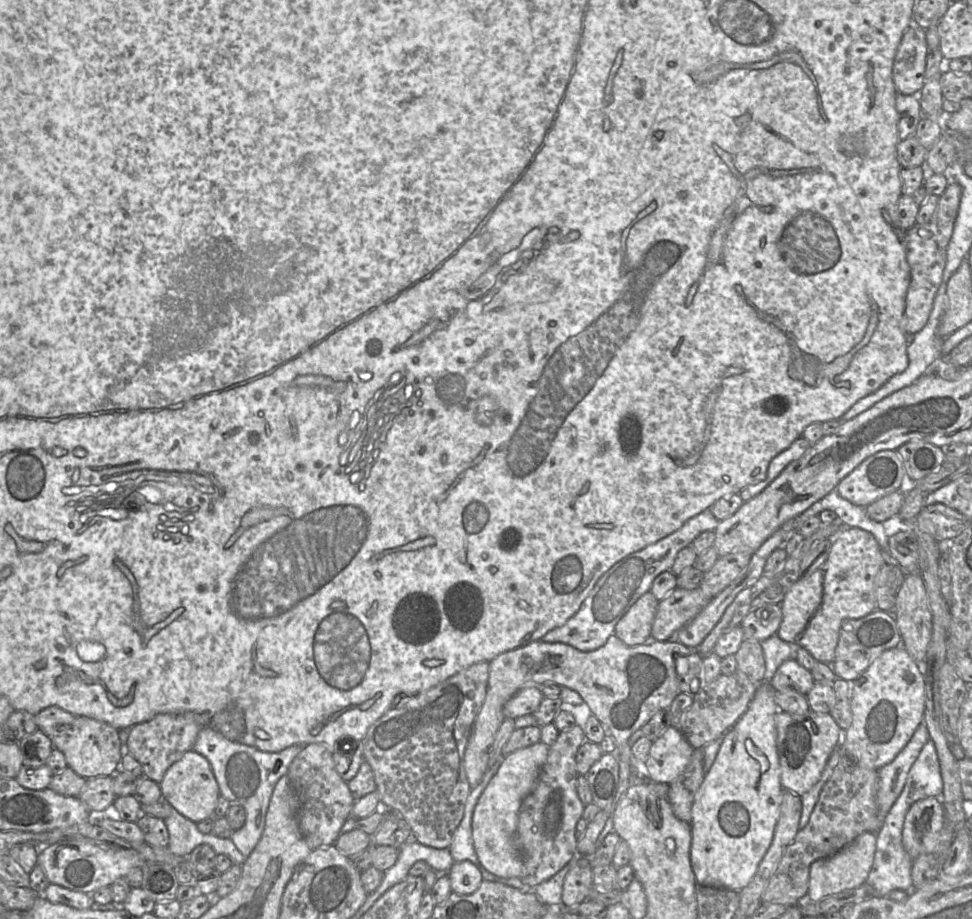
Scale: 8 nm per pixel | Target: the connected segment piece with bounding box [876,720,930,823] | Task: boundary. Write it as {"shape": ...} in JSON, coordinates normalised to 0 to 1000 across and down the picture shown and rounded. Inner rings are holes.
{"shape":[[[949,783],[936,806],[925,820],[903,838],[901,873],[904,894],[909,894],[913,885],[927,864],[938,832],[956,804],[955,793]]]}

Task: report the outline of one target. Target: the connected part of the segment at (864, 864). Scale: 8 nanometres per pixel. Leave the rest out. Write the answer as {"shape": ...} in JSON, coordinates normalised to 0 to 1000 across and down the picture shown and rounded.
{"shape":[[[889,905],[859,929],[842,935],[833,942],[829,979],[842,980],[852,974],[884,965],[892,959],[901,927],[902,908]]]}

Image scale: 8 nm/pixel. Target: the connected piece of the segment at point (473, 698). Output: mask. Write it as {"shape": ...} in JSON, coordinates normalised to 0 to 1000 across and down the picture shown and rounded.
{"shape":[[[493,720],[470,731],[458,741],[436,753],[414,757],[394,779],[380,791],[372,805],[374,825],[384,838],[388,855],[387,861],[390,863],[391,872],[412,884],[413,888],[421,897],[425,911],[431,917],[451,924],[461,923],[464,918],[466,908],[476,890],[479,871],[486,860],[477,837],[476,824],[488,785],[500,758],[502,738],[503,720]]]}

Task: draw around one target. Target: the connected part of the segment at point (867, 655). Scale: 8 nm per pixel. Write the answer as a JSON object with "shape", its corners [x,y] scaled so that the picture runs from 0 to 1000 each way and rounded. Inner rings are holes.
{"shape":[[[901,663],[884,674],[867,675],[866,682],[857,719],[857,730],[860,733],[860,738],[878,741],[908,708],[928,703],[927,691],[921,674],[905,663]]]}

